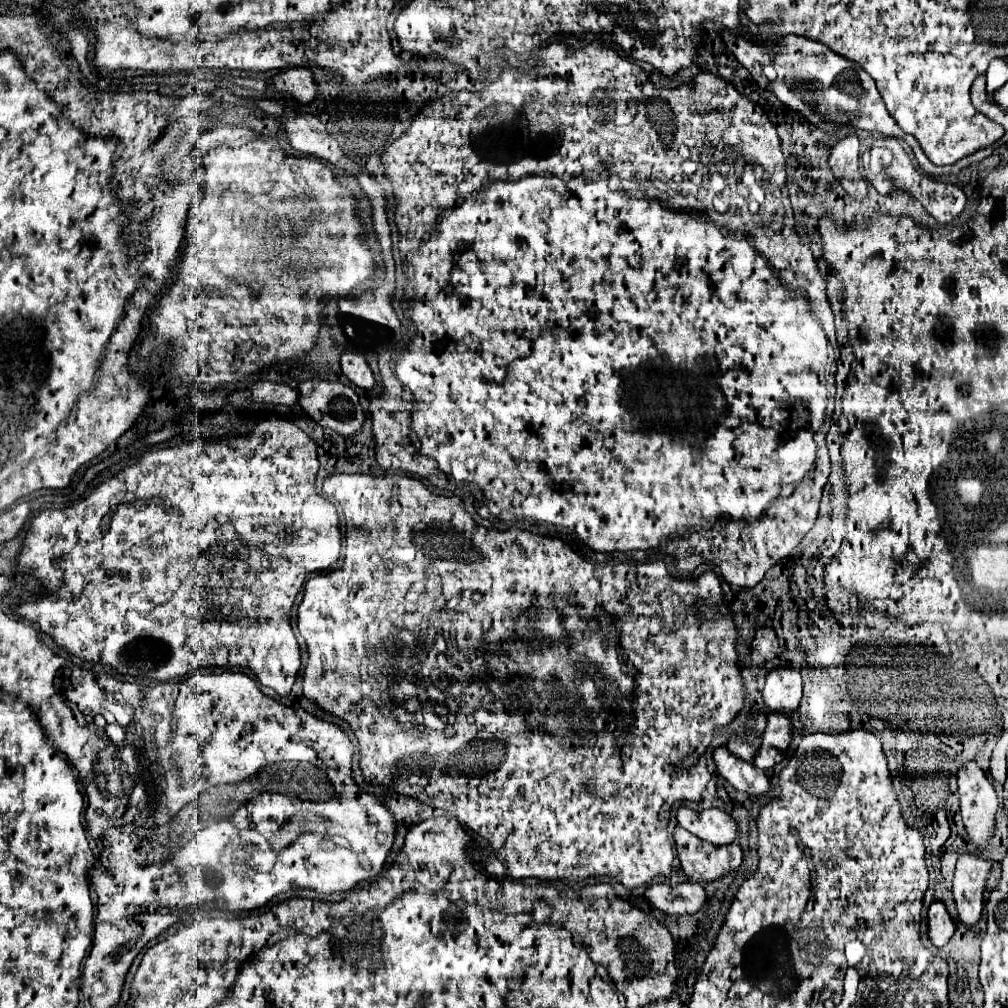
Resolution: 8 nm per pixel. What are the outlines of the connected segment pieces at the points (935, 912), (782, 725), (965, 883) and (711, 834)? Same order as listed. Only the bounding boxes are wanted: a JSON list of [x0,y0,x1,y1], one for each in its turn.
[[928,902,956,946],[754,712,792,770],[954,854,992,928],[676,808,740,846]]

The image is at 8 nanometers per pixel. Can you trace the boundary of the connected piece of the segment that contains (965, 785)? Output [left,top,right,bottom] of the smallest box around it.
[958,762,998,852]

